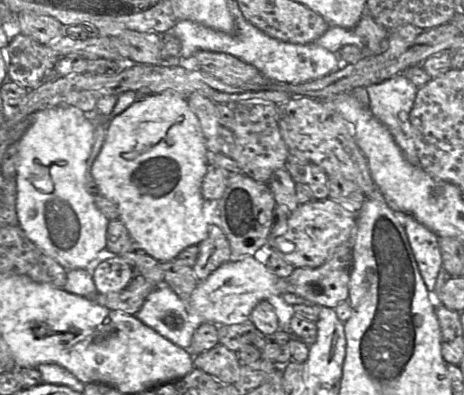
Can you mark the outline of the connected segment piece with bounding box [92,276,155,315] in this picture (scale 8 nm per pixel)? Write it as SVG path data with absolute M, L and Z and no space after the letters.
M134 276L121 291L105 294L96 293L92 299L108 309L135 315L154 288L155 285L144 277Z

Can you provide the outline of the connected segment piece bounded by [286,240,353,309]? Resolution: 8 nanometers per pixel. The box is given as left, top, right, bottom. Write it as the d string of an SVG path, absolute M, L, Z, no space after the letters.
M353 240L341 244L332 256L317 268L294 268L286 279L287 292L333 309L348 300L352 246Z

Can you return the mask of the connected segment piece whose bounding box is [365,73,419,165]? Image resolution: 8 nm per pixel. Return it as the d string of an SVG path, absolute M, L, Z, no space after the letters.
M400 73L365 88L372 114L387 127L405 158L411 164L419 165L409 123L409 113L419 87Z

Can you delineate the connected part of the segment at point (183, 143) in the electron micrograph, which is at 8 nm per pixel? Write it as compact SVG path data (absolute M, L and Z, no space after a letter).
M173 90L149 94L146 97L138 97L127 109L115 117L109 119L106 124L105 140L101 150L92 164L91 174L99 192L113 202L119 211L119 219L127 228L132 240L137 243L148 255L160 262L170 261L177 257L178 253L190 245L198 245L208 236L209 223L203 213L204 198L201 194L202 180L209 169L209 152L205 144L201 124L196 114L190 109L188 99L182 97Z

